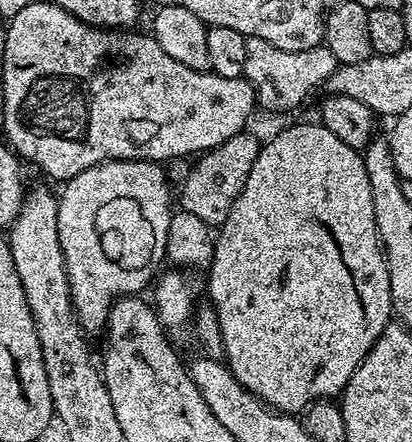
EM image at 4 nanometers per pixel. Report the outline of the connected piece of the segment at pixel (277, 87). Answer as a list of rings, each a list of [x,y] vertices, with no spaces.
[[[247,38],[244,49],[244,77],[252,84],[255,103],[272,113],[289,115],[317,86],[323,87],[340,65],[325,44],[288,52],[276,48],[276,44],[268,44],[268,40]]]

